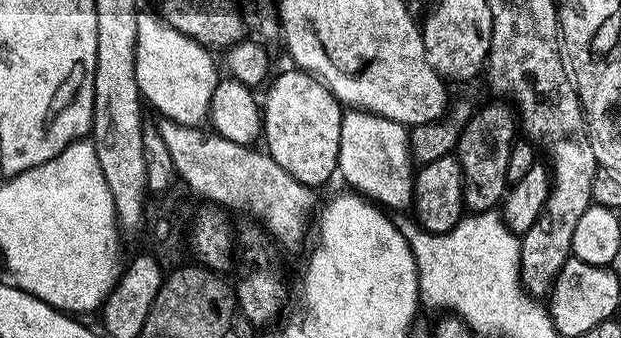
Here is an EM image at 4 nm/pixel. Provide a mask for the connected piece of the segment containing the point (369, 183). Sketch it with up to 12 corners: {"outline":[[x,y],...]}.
{"outline":[[347,110],[336,162],[355,192],[413,206],[407,126]]}

